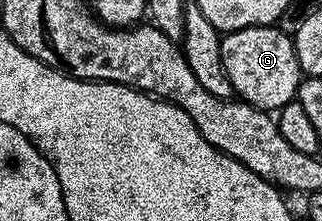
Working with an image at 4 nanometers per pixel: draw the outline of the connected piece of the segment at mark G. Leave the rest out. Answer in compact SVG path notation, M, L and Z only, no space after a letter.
M277 26L250 27L239 29L237 32L227 32L221 36L221 61L234 93L245 103L270 114L276 113L283 106L287 106L287 102L294 100L303 79L293 49L293 37L288 31L280 32L279 28Z

